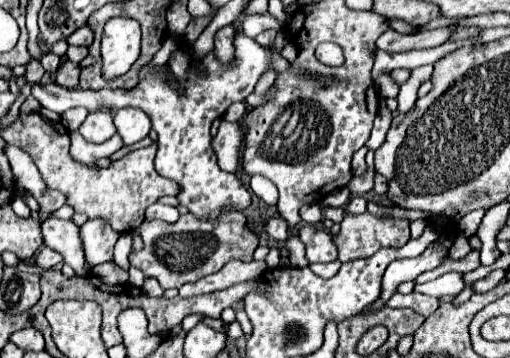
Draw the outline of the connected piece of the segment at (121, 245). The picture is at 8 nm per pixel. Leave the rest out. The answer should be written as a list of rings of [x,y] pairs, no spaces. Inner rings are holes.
[[[123,232],[115,244],[115,264],[119,264],[121,268],[129,268],[129,252],[131,252],[131,234]]]

